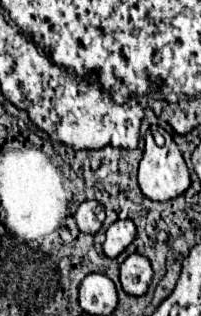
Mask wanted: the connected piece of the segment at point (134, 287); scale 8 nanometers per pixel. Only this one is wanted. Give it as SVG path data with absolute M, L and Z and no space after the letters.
M133 253L121 265L121 285L129 295L145 295L151 277L151 263L145 255Z

